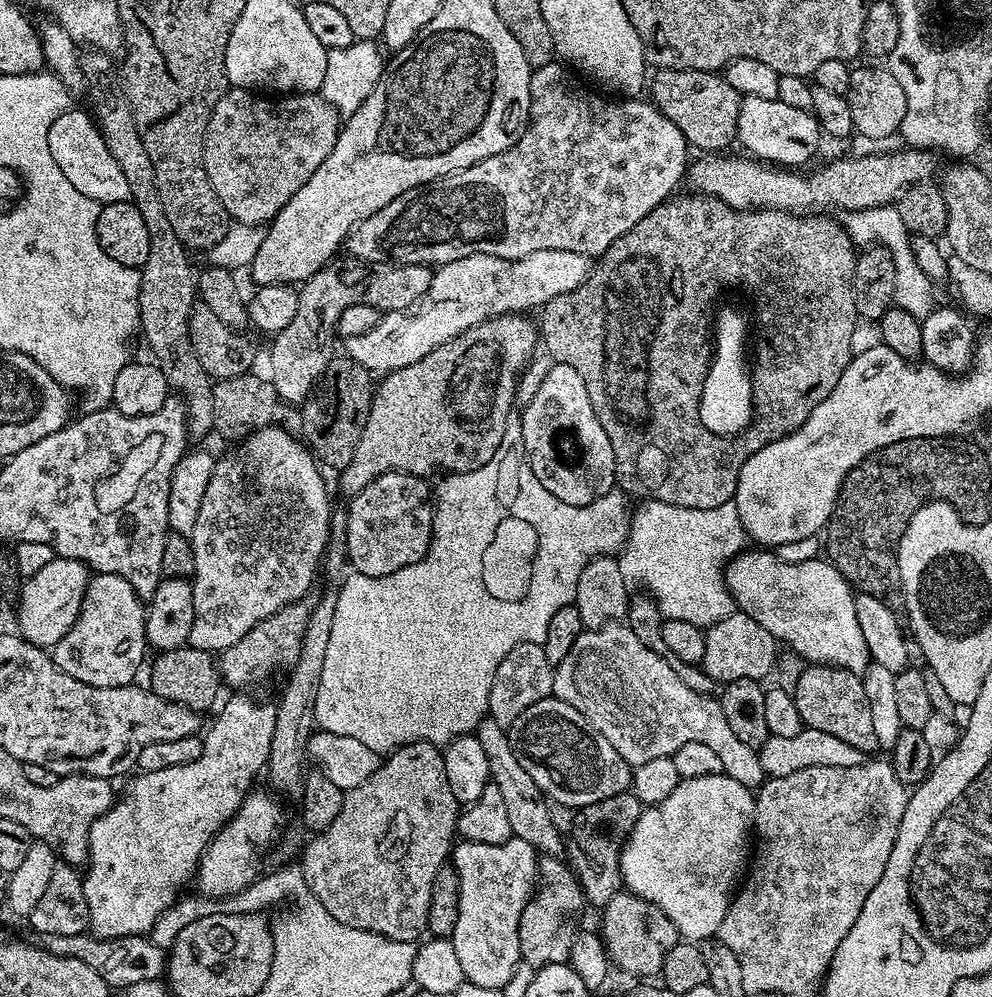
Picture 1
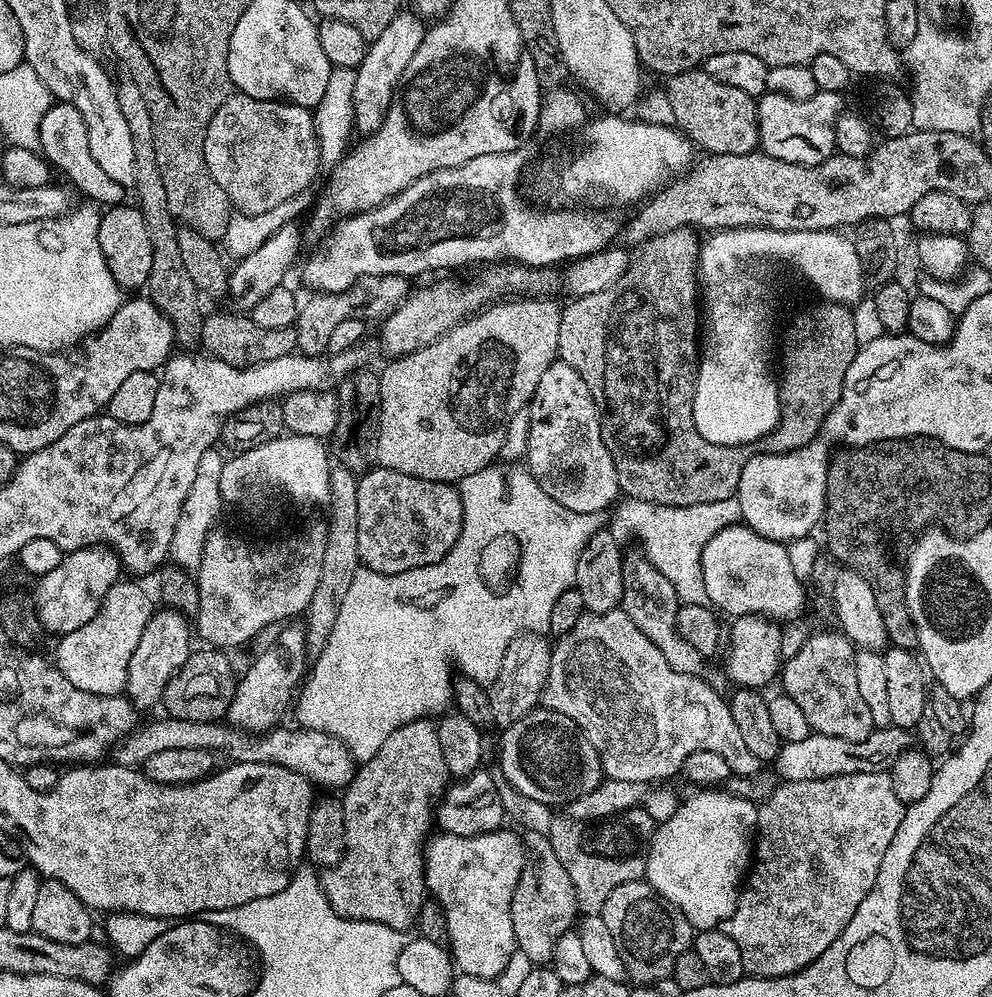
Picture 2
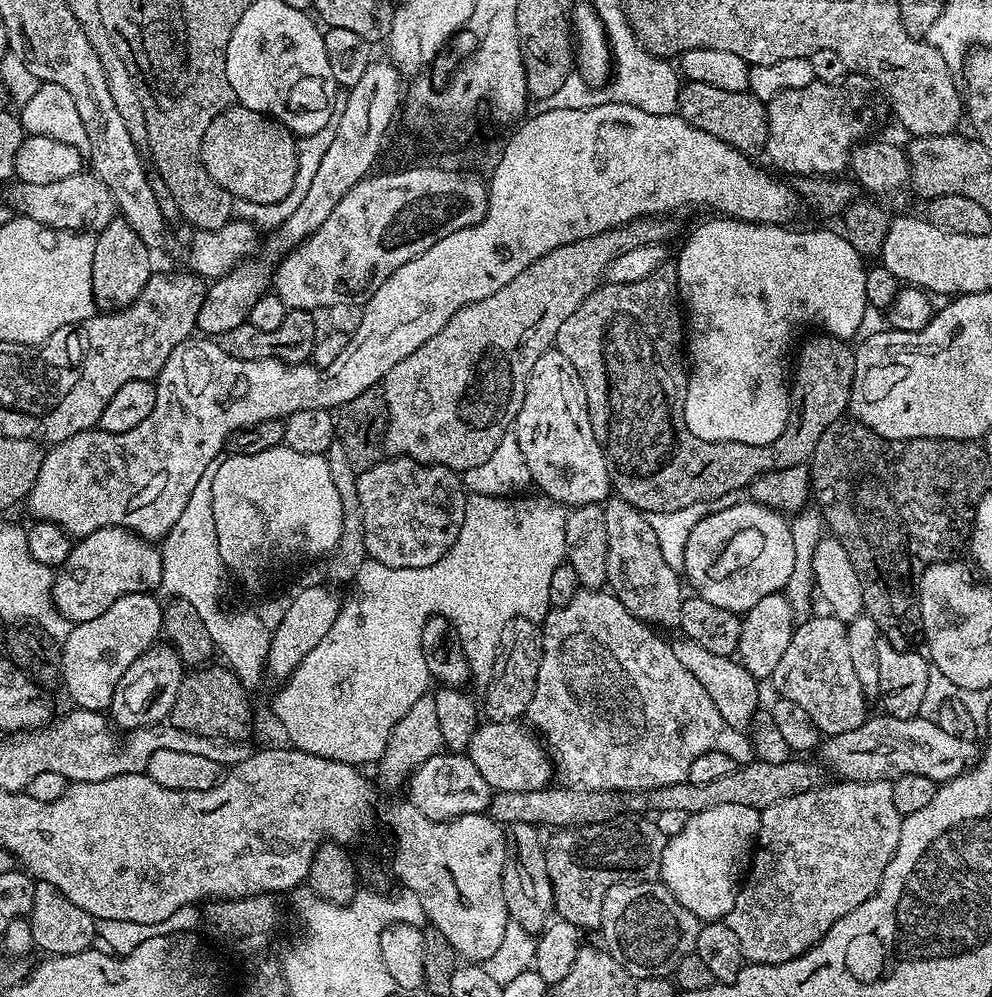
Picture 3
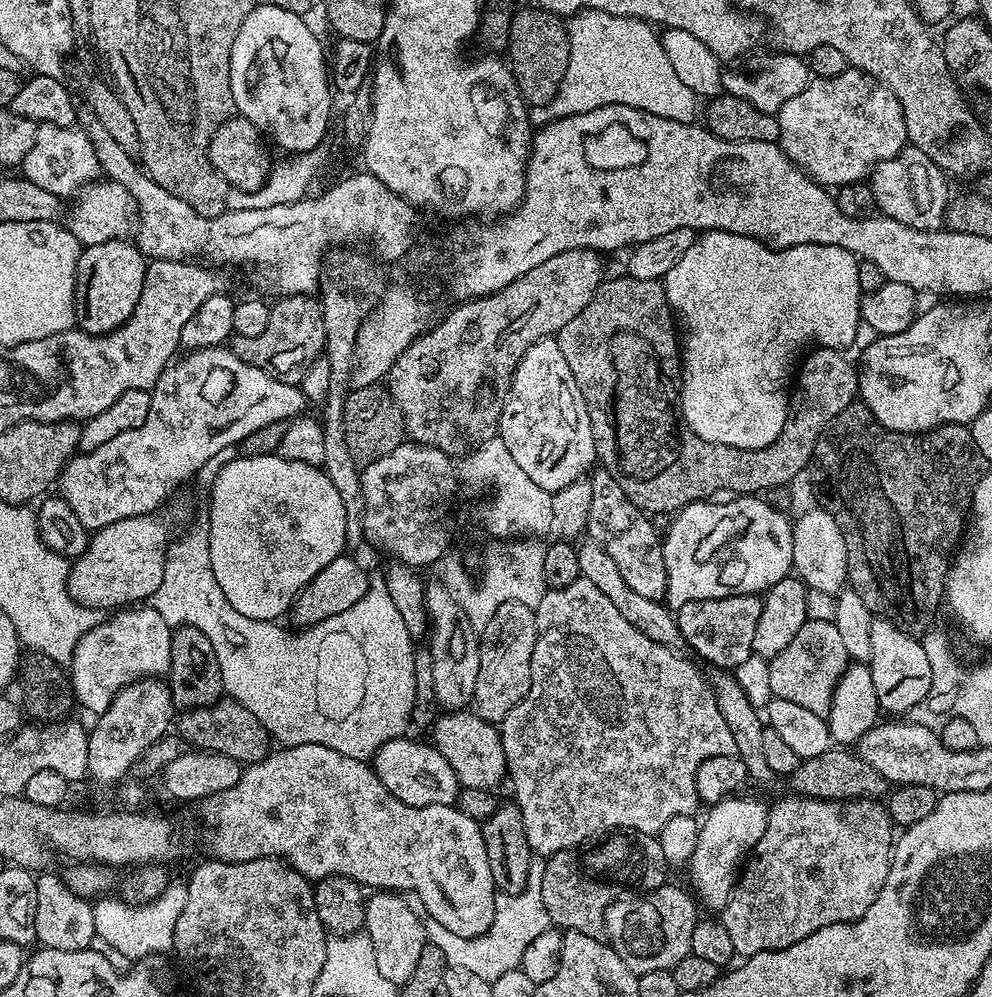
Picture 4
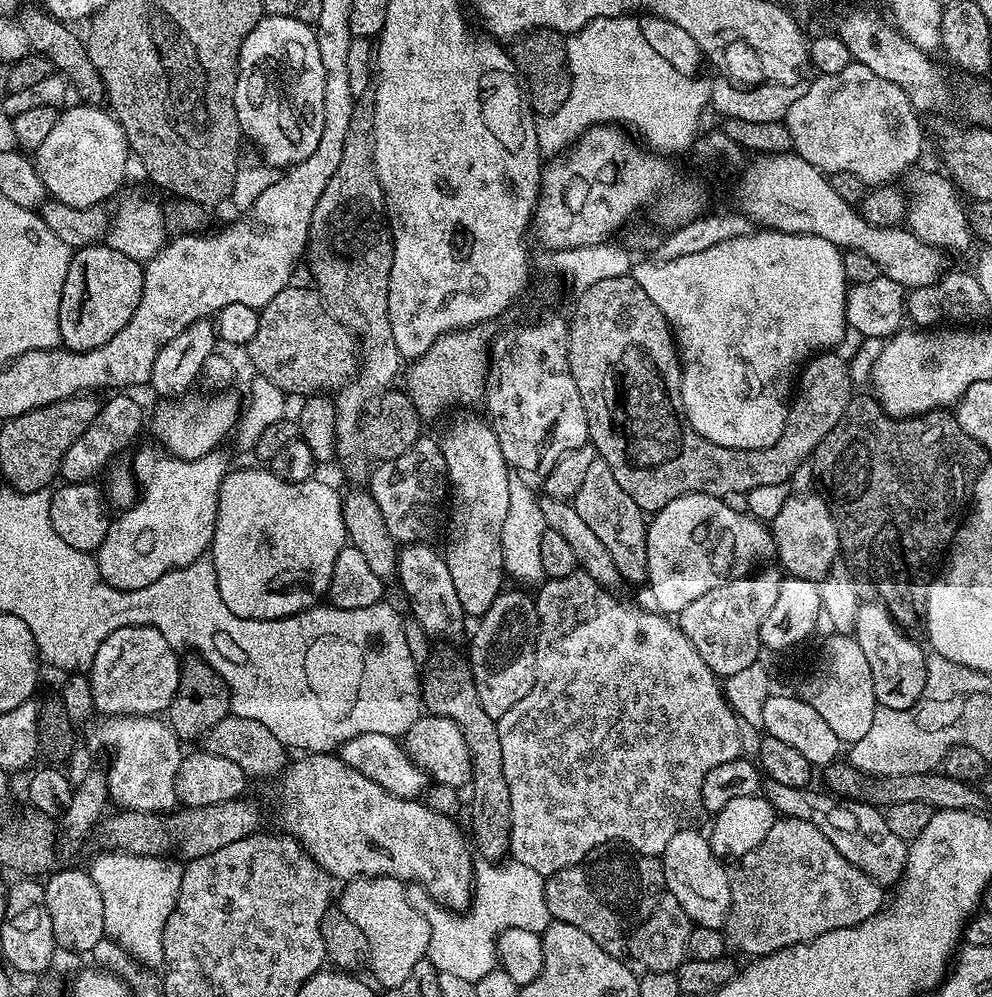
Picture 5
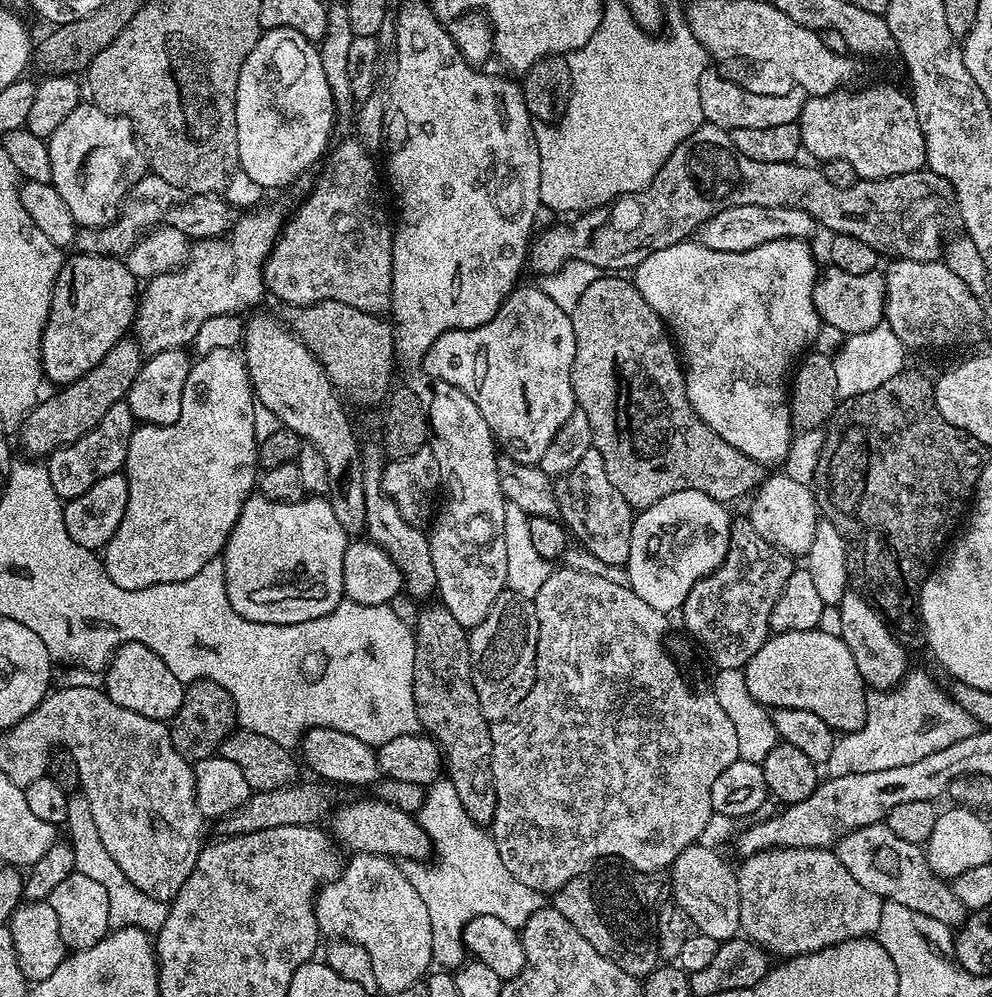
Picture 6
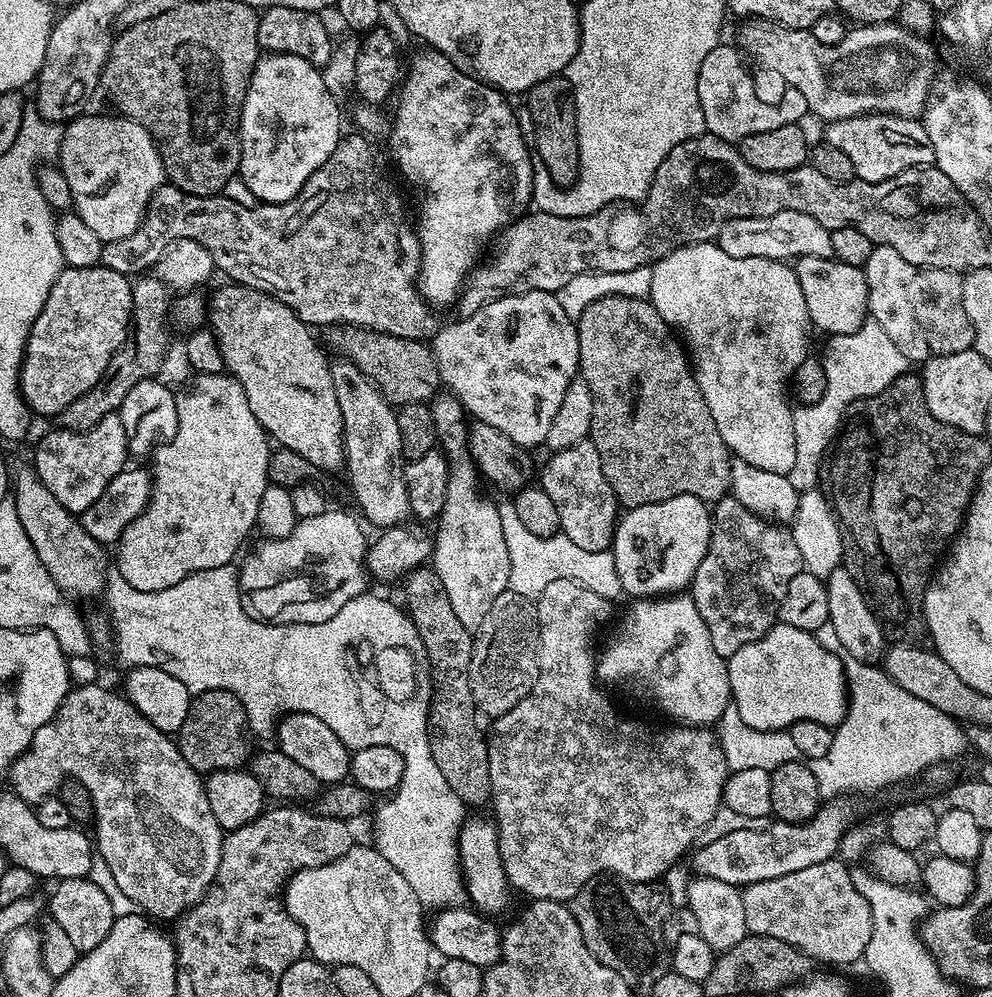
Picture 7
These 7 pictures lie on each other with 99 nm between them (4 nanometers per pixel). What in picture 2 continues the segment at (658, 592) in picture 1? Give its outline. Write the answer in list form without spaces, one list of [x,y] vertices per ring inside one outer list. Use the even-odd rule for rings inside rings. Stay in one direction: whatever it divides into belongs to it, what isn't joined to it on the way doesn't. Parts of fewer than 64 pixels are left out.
[[[731,496],[719,502],[695,503],[694,506],[674,507],[662,506],[656,503],[646,503],[641,499],[625,497],[612,512],[613,526],[610,530],[617,539],[625,539],[625,534],[634,532],[642,544],[641,549],[649,562],[659,570],[661,574],[670,581],[677,592],[678,599],[683,604],[708,604],[705,582],[702,577],[701,554],[705,549],[705,544],[726,526],[739,523],[741,521],[741,502],[738,496]]]

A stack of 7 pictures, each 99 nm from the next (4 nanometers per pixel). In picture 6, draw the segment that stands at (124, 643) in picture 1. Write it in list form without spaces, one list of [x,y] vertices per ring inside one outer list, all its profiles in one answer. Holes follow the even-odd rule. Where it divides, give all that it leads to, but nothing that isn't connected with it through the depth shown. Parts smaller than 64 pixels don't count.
[[[138,642],[123,644],[108,661],[103,673],[103,689],[111,700],[151,720],[171,721],[178,706],[182,706],[185,687],[181,680],[170,674],[170,666],[166,666],[166,662],[162,662],[154,650]]]

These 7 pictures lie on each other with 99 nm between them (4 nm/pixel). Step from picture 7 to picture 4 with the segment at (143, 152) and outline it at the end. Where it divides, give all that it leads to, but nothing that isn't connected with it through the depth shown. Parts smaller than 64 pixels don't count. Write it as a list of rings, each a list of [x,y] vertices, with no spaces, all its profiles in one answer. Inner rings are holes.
[[[53,124],[40,125],[38,135],[34,138],[34,147],[24,159],[22,171],[23,179],[34,182],[34,186],[61,198],[75,197],[80,189],[91,184],[93,180],[101,179],[102,176],[98,154],[87,131],[80,126],[67,128]]]

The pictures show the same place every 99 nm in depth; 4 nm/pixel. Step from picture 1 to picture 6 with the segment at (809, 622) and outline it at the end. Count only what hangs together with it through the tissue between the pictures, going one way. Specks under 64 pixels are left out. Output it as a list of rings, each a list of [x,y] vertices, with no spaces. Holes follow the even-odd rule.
[[[675,492],[648,508],[643,509],[633,522],[630,533],[630,554],[628,563],[627,585],[632,589],[646,606],[654,606],[654,610],[665,614],[679,609],[690,594],[699,577],[709,576],[726,558],[728,548],[732,545],[733,517],[728,517],[728,512],[723,503],[718,500],[709,500],[701,492]]]

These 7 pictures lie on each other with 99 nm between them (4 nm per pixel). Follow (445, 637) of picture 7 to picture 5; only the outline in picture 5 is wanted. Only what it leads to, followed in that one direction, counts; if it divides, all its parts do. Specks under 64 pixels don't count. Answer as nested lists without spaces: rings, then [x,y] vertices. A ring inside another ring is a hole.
[[[444,646],[441,652],[433,651],[419,673],[420,698],[428,714],[449,716],[466,738],[472,755],[472,801],[466,804],[466,808],[472,811],[470,840],[480,860],[500,862],[509,855],[510,834],[510,786],[506,786],[506,774],[502,774],[502,741],[498,738],[496,721],[482,710],[467,659],[448,648],[451,647]]]

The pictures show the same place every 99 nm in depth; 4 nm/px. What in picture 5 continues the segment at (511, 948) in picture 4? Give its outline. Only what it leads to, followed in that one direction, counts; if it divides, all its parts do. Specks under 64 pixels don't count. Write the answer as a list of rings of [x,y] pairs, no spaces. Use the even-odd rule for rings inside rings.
[[[480,860],[474,868],[474,891],[466,914],[457,915],[438,903],[420,884],[407,885],[410,906],[430,922],[430,946],[427,959],[440,974],[455,974],[458,978],[478,981],[498,966],[496,937],[507,928],[521,928],[543,933],[550,923],[546,898],[545,877],[528,866],[515,862]]]

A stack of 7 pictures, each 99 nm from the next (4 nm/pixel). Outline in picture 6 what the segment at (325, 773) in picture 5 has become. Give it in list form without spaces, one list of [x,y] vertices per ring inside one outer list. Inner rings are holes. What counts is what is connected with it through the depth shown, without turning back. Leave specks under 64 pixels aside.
[[[375,798],[352,800],[349,804],[341,803],[330,817],[331,835],[337,845],[349,853],[374,854],[405,860],[427,861],[433,855],[432,839],[422,830],[419,819],[411,812],[403,812],[386,802]]]

